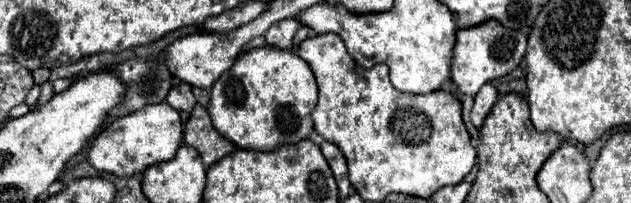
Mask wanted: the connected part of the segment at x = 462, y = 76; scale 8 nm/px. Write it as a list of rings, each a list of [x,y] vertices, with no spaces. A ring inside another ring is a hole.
[[[490,19],[476,27],[460,29],[456,37],[458,37],[458,43],[454,47],[452,81],[466,95],[476,95],[484,83],[490,83],[492,79],[504,77],[510,71],[514,71],[526,53],[526,35],[506,29],[496,19]]]

